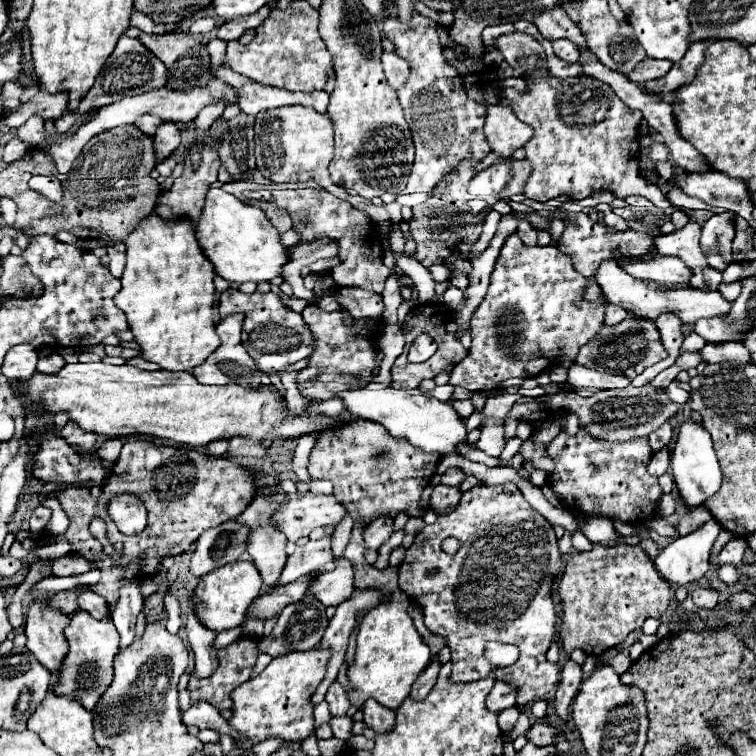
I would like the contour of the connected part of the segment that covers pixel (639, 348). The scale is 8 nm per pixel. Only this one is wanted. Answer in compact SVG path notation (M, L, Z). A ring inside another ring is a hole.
M628 316L626 320L614 324L614 326L602 326L602 330L592 338L588 344L584 344L576 356L576 364L594 368L594 370L610 370L614 374L622 374L628 380L642 374L648 366L664 360L668 354L662 346L662 340L658 334L648 332L648 328L656 328L654 320L648 318L634 318Z

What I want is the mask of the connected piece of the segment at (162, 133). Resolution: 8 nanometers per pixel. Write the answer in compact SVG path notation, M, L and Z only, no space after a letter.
M162 122L154 134L154 140L156 140L156 152L158 152L158 158L166 158L170 156L178 146L180 146L180 130L176 124L172 122Z

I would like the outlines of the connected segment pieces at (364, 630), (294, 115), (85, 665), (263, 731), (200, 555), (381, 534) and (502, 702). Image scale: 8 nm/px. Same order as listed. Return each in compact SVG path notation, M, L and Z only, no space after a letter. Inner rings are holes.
M382 602L368 614L364 614L358 628L358 646L354 664L348 668L348 678L354 688L350 702L362 706L364 700L374 698L382 706L396 710L400 702L410 694L412 682L430 662L430 648L418 634L408 610L398 602Z
M282 106L264 110L256 116L254 124L256 142L256 164L264 178L272 182L308 182L314 180L328 192L348 200L348 194L334 186L328 164L334 156L332 122L328 114L318 114L314 108L306 106Z
M76 610L70 616L70 624L64 628L64 636L68 640L68 654L58 670L58 682L52 686L54 694L68 694L76 698L86 710L94 710L100 696L108 690L114 680L112 660L118 652L118 632L112 618L96 620L86 610Z
M310 648L304 652L288 652L274 658L256 678L246 680L232 692L234 716L230 724L242 734L244 740L236 742L240 748L250 748L256 742L262 742L270 736L284 738L286 741L306 740L314 734L314 704L312 694L326 674L330 652L328 648Z
M228 520L212 530L206 530L192 554L190 570L194 576L204 576L214 568L220 568L228 562L236 562L240 554L246 550L248 542L248 526L238 520Z
M380 516L376 520L372 520L366 530L364 530L364 542L366 548L378 550L380 544L384 544L394 532L394 518L392 516Z
M496 680L492 692L486 698L486 706L488 706L488 710L496 710L496 712L516 706L516 686L510 682Z

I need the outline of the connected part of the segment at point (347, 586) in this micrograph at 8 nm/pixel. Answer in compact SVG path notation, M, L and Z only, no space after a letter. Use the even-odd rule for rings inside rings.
M340 558L342 564L338 564L332 572L324 572L316 578L316 584L310 588L310 592L324 604L324 606L338 606L344 602L344 598L350 598L354 590L354 572L352 564L346 558Z

